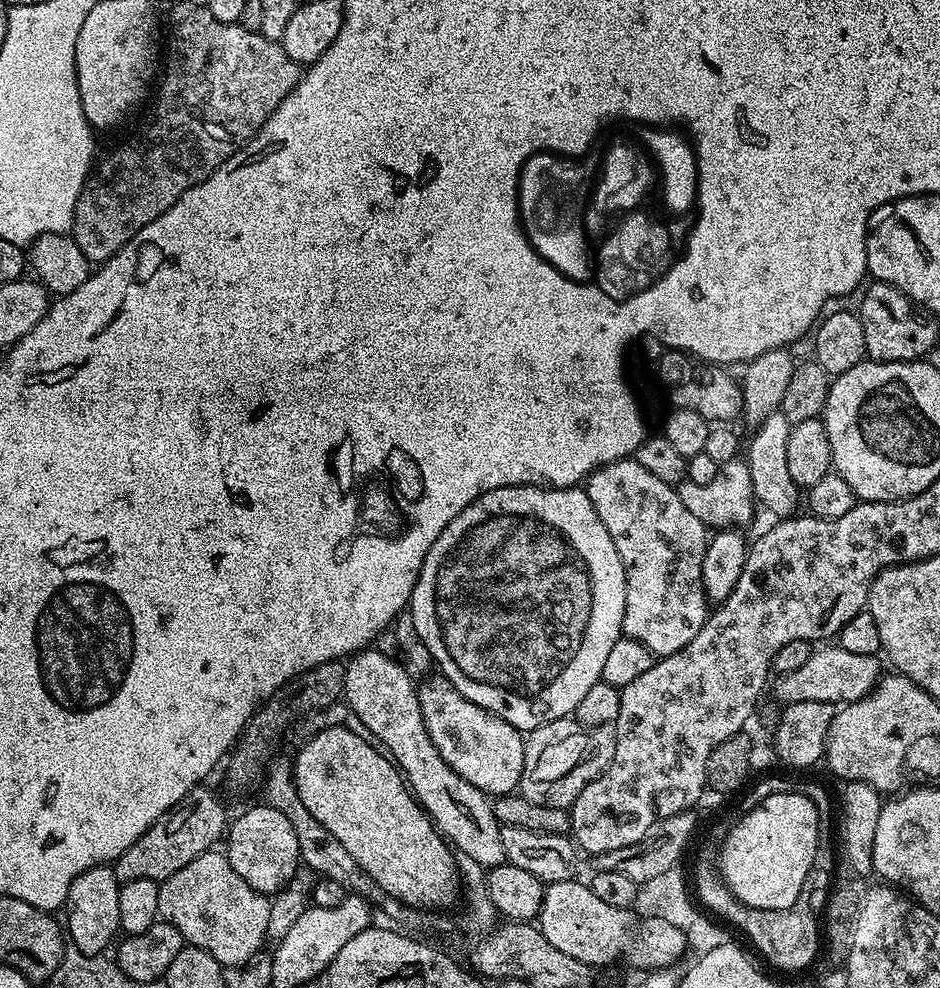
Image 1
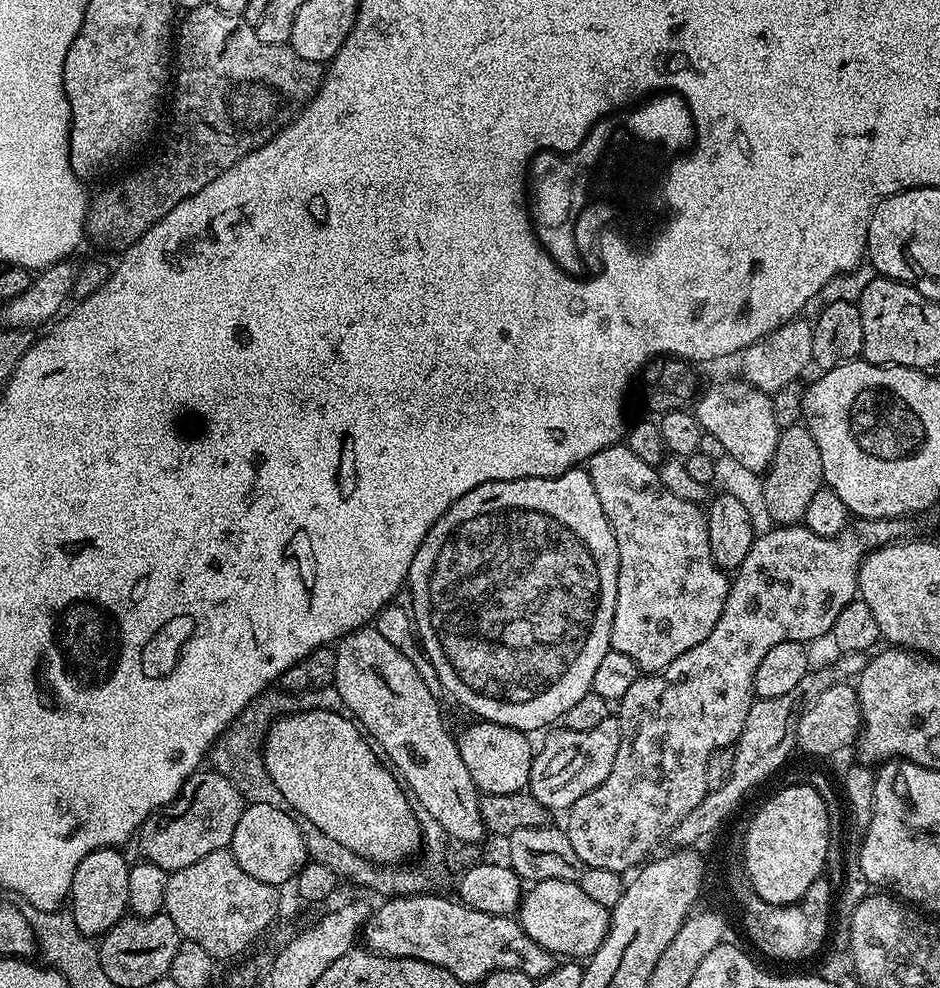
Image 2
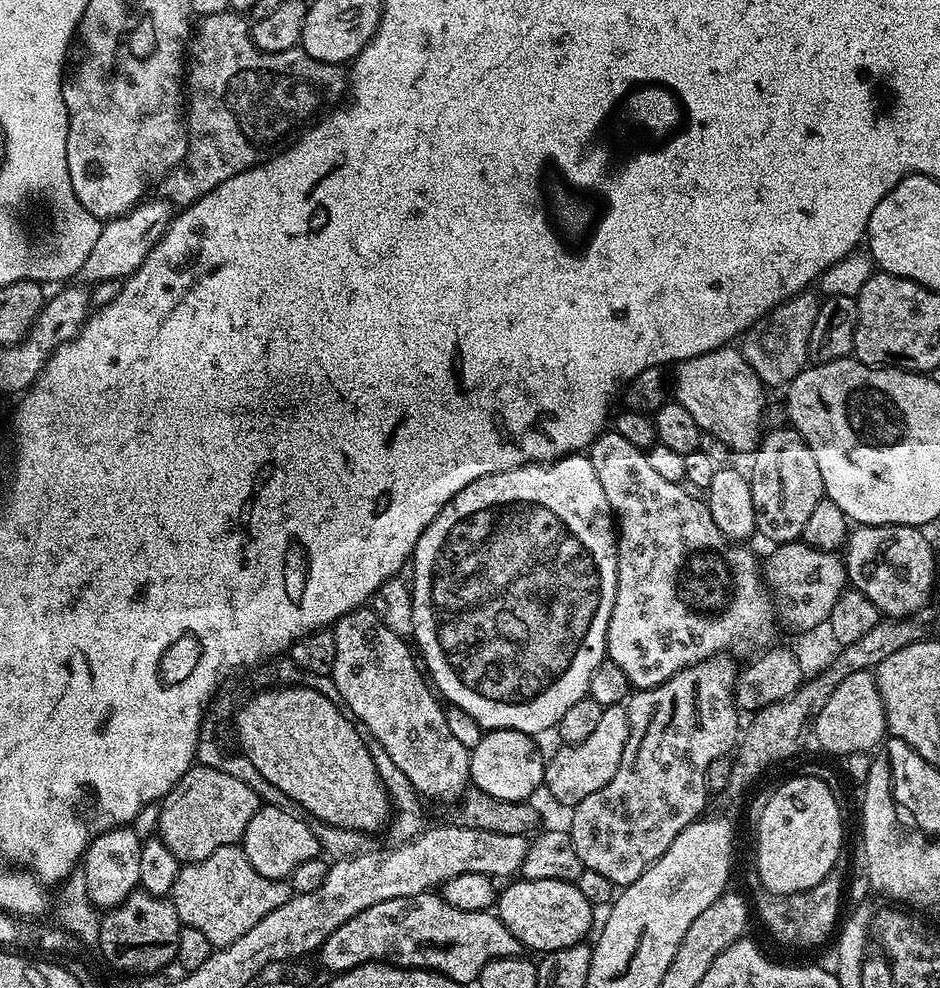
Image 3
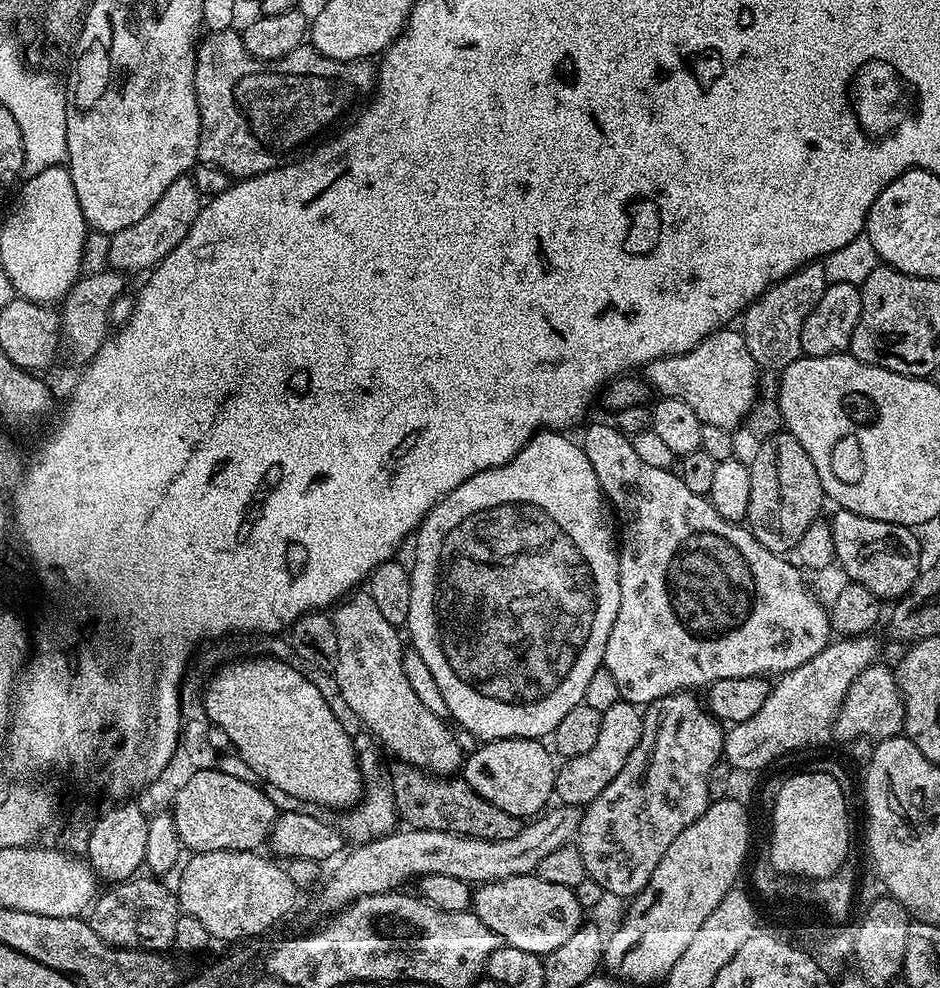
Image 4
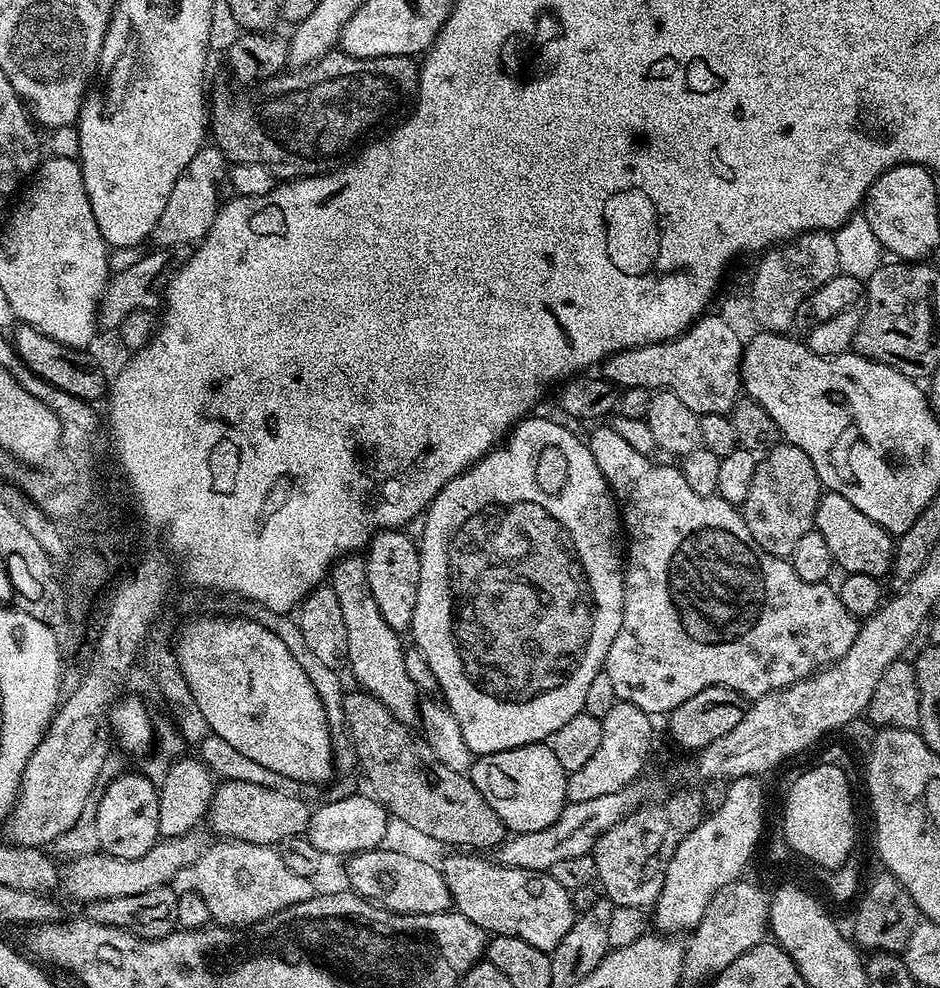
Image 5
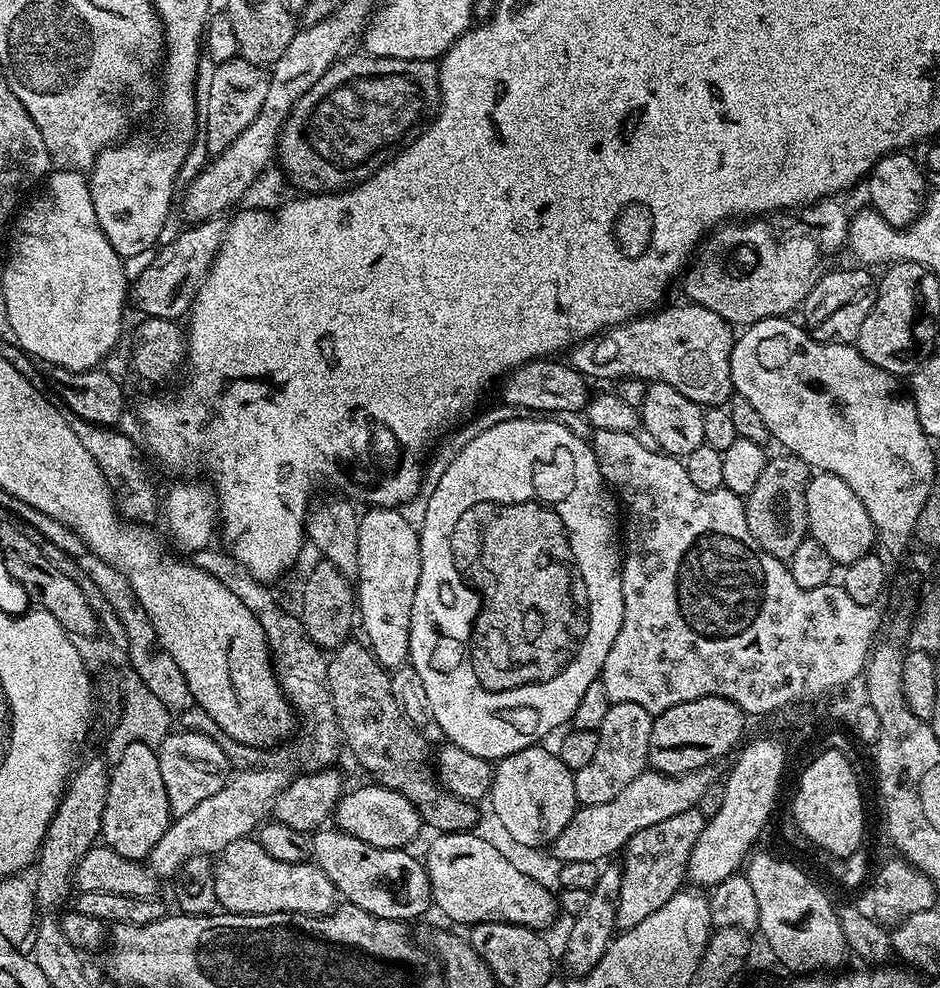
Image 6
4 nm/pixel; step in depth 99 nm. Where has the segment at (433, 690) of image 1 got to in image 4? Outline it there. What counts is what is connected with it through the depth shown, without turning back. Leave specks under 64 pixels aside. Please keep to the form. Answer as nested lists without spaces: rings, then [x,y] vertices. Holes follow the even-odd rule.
[[[526,736],[481,743],[481,748],[465,759],[462,778],[475,792],[482,794],[486,802],[494,802],[494,806],[506,810],[506,814],[539,817],[549,807],[548,799],[553,799],[558,771],[557,765],[552,765],[553,753],[548,753],[540,744],[543,743],[539,739]]]

